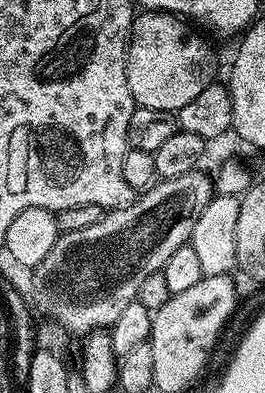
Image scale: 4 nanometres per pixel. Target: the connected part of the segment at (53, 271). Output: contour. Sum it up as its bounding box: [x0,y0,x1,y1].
[31,169,214,336]

